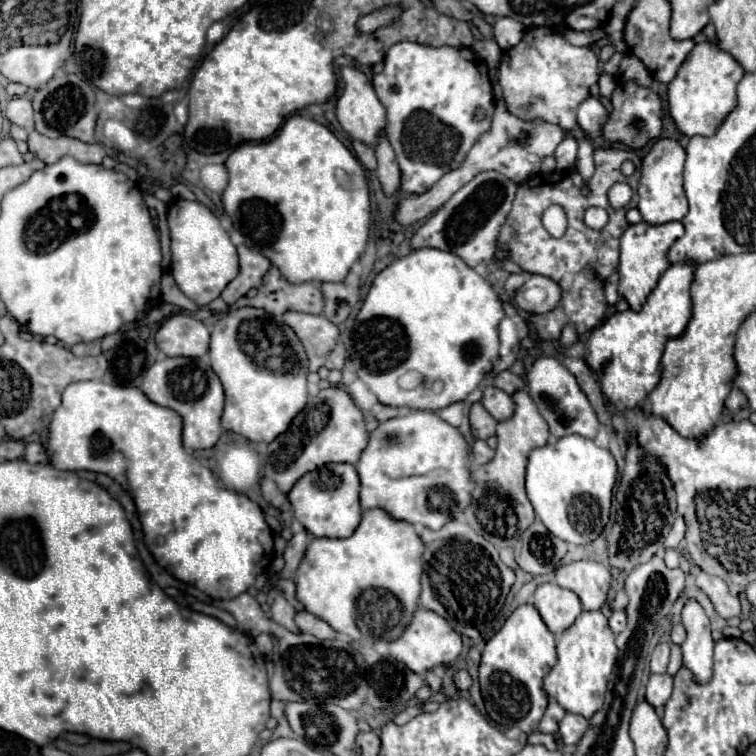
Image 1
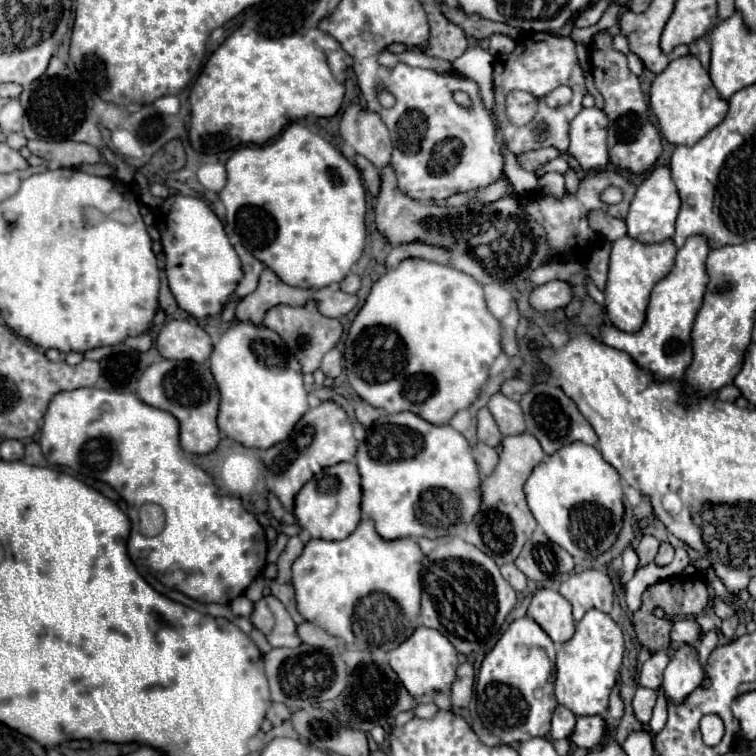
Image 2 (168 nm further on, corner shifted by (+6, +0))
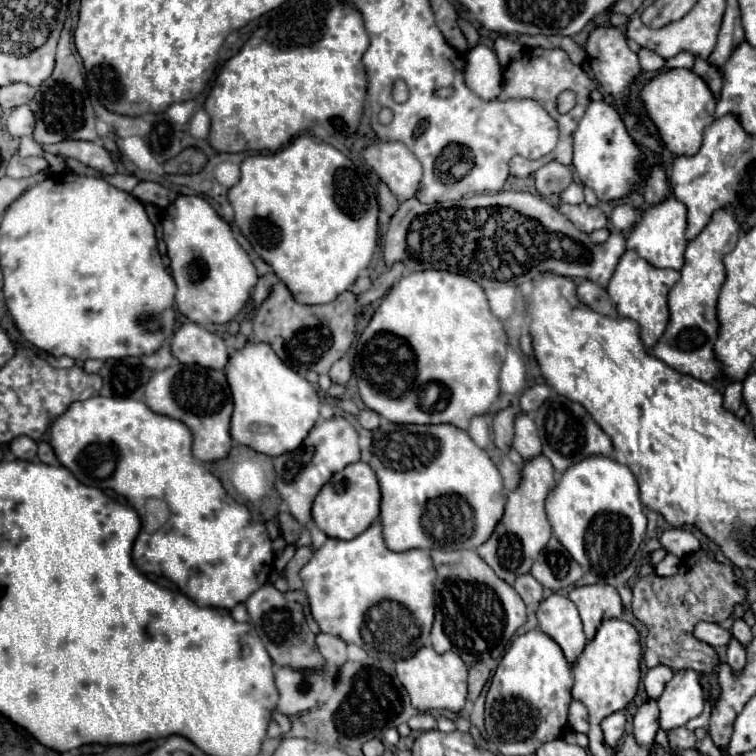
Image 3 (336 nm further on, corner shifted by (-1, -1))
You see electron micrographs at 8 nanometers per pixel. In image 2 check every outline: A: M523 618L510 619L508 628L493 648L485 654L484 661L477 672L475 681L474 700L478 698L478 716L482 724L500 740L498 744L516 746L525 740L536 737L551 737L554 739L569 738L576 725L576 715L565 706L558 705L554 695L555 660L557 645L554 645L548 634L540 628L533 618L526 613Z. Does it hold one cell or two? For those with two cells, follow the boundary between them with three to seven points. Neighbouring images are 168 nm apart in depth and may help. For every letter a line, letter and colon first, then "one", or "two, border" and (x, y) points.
A: two, border (557, 704), (550, 716), (548, 735)

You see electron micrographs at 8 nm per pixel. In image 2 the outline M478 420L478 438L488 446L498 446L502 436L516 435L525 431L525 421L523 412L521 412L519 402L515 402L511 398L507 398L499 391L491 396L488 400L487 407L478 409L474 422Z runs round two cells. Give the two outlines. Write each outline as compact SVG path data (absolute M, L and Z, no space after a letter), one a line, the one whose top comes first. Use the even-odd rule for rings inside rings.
M499 391L488 400L487 408L502 436L516 435L525 431L525 421L519 402L507 398Z
M487 407L478 409L477 415L474 417L474 422L477 420L478 438L475 440L480 440L480 442L484 442L488 446L498 446L500 440L502 440L502 433Z

